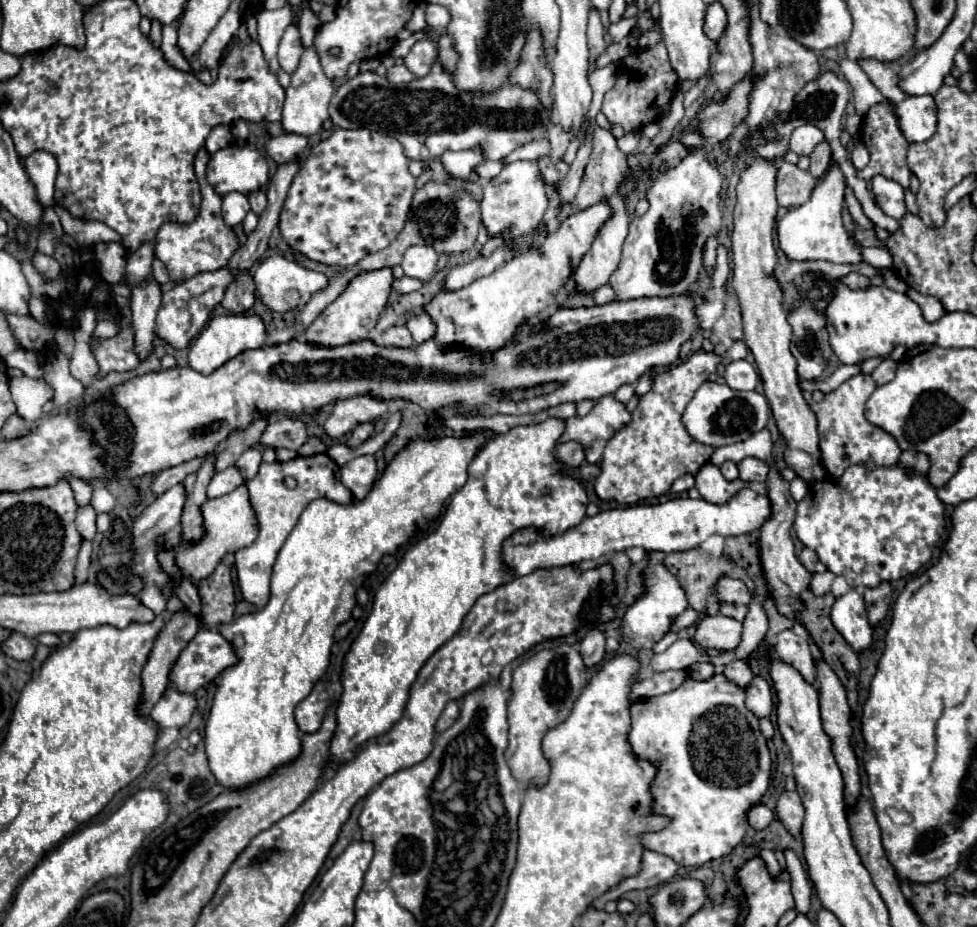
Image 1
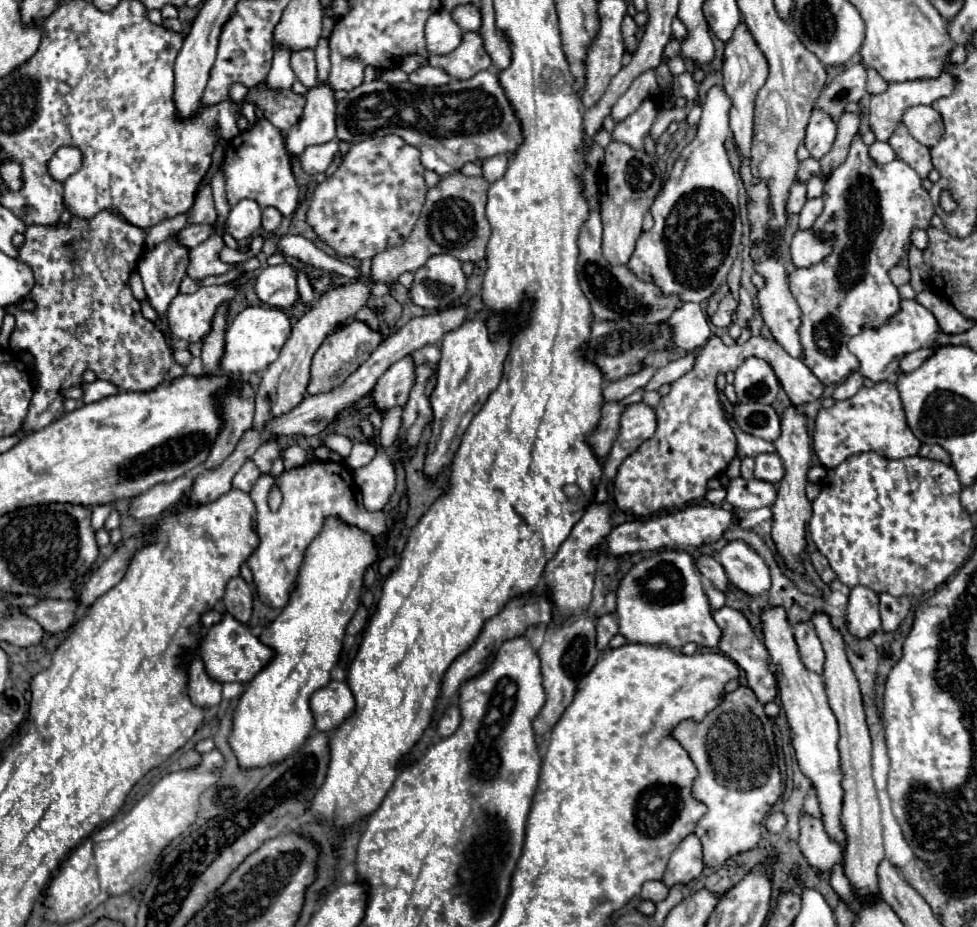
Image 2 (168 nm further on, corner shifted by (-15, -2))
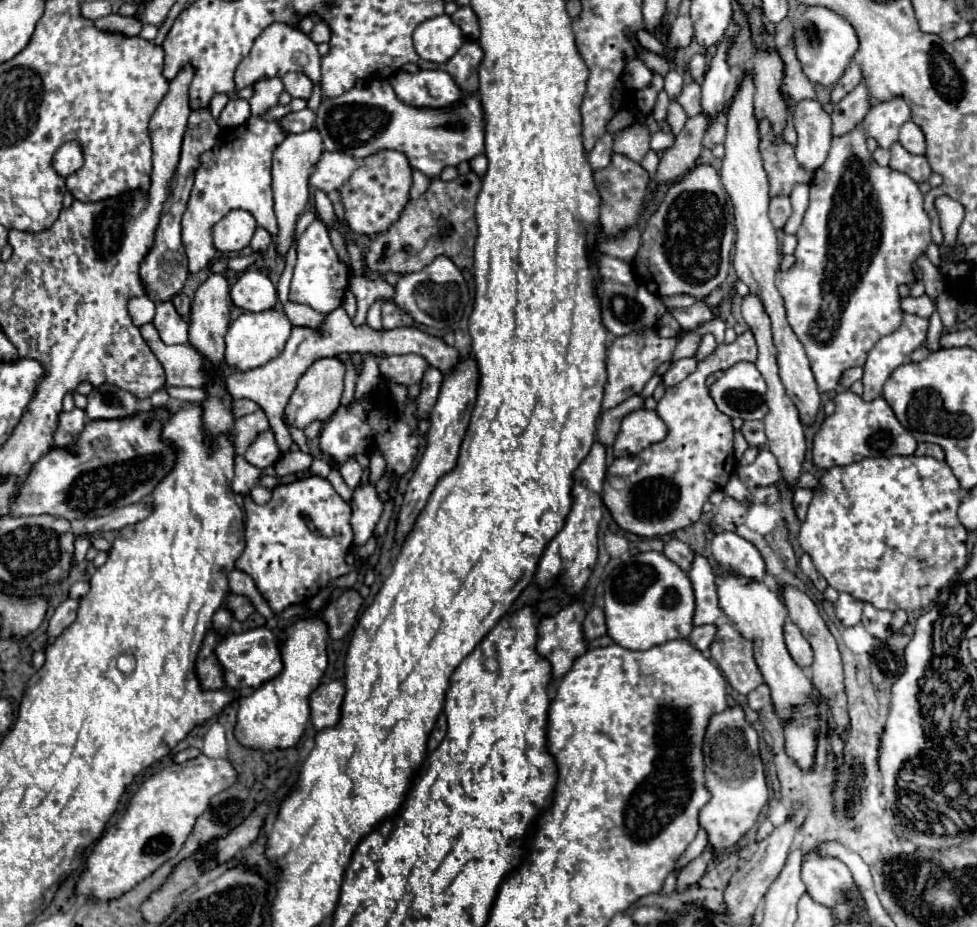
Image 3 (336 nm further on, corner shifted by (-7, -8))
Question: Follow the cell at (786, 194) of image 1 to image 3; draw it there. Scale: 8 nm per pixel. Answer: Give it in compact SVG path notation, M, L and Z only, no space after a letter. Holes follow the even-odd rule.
M771 198L769 206L769 218L775 228L783 228L787 218L791 216L791 202L789 198Z

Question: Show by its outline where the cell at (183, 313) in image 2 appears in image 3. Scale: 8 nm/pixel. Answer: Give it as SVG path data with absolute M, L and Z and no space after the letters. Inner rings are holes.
M159 302L153 324L165 344L187 344L189 342L189 318L183 318L173 302Z

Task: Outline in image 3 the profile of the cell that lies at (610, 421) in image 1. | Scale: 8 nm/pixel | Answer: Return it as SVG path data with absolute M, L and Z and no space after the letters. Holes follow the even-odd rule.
M637 410L623 418L621 432L613 444L613 456L631 456L639 454L643 448L661 442L667 436L667 426L653 410Z

